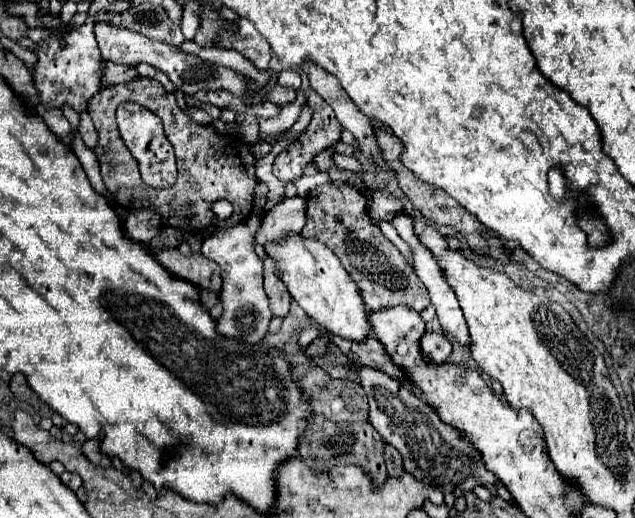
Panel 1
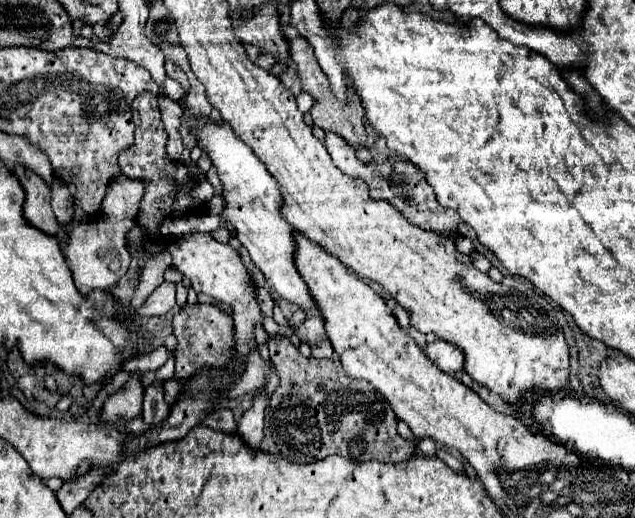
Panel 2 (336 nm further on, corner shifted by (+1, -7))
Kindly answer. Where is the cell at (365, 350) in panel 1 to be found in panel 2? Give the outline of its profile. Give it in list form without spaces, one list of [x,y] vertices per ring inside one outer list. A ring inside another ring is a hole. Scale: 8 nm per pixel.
[[[310,310],[308,318],[294,332],[300,338],[300,342],[310,346],[312,358],[334,358],[332,344],[324,334],[324,320],[320,318],[318,310]]]

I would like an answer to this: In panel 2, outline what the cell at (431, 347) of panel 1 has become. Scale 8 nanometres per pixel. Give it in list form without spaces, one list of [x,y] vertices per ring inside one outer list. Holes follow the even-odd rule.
[[[436,340],[428,344],[428,358],[446,374],[454,374],[464,366],[464,352],[450,342]]]

